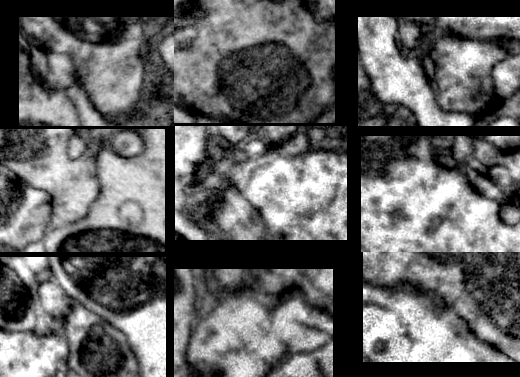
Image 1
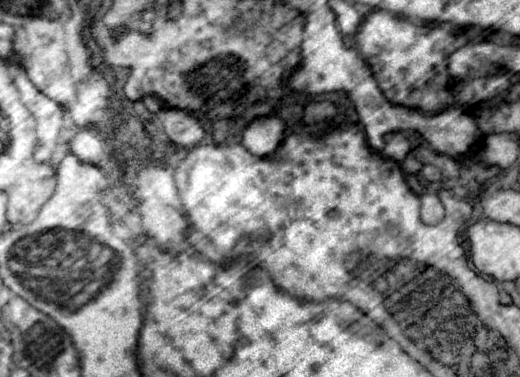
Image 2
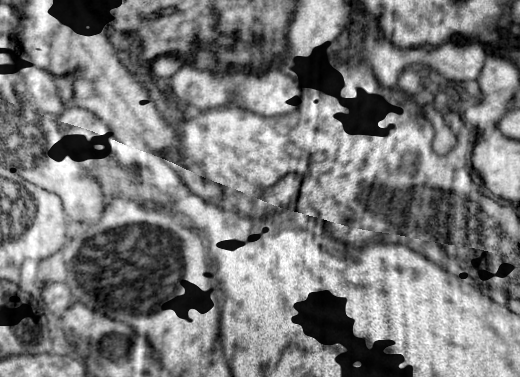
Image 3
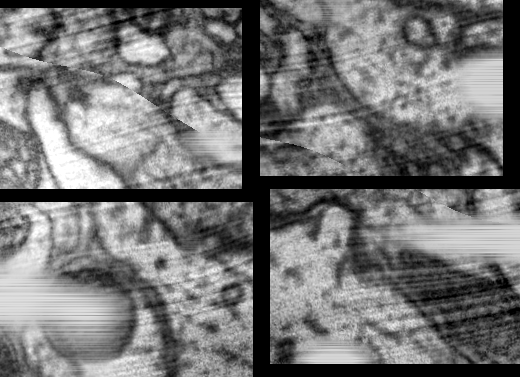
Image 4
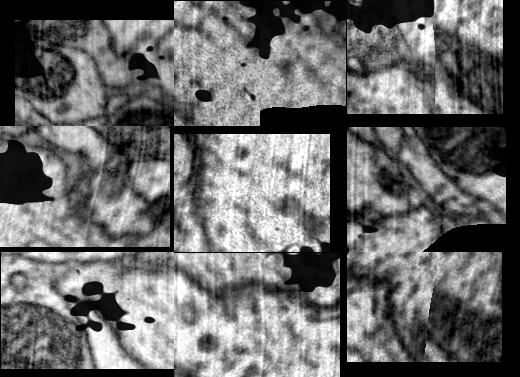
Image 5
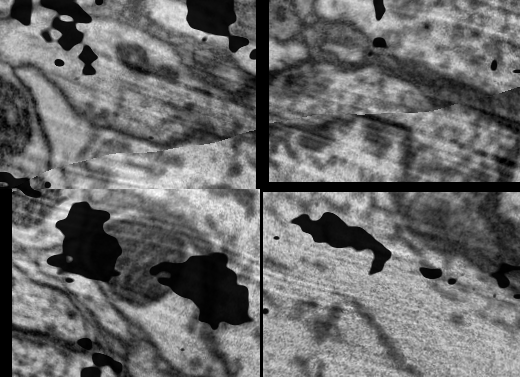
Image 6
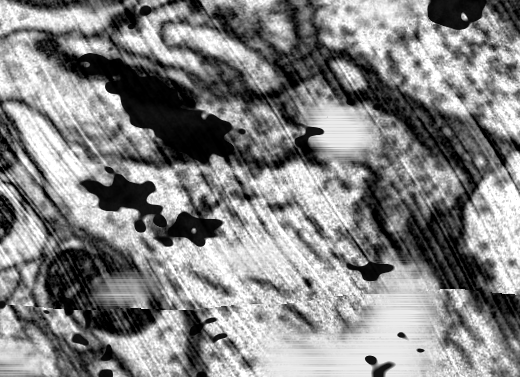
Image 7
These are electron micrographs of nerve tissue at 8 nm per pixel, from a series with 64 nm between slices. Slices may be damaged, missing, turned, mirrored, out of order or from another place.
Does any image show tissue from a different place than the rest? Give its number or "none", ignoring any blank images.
none

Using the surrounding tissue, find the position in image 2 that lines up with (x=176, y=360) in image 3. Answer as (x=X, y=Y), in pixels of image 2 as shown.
(x=87, y=365)

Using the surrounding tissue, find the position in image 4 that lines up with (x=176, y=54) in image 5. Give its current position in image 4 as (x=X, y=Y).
(x=329, y=331)

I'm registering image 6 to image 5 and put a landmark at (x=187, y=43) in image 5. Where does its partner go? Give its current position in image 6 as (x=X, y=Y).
(x=353, y=281)

